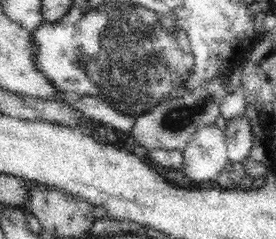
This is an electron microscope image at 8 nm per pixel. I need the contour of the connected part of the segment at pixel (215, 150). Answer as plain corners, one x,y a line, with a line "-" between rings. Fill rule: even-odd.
216,124
204,125
187,142
181,171
191,181
211,181
225,169
227,158
224,132

